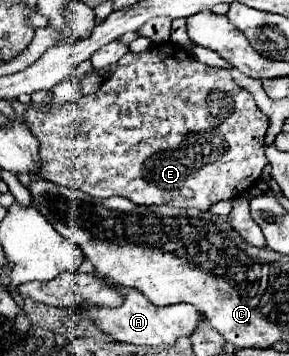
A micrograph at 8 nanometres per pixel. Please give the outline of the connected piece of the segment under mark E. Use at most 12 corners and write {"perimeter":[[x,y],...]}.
{"perimeter":[[162,43],[94,95],[28,107],[40,177],[210,209],[270,119]]}

